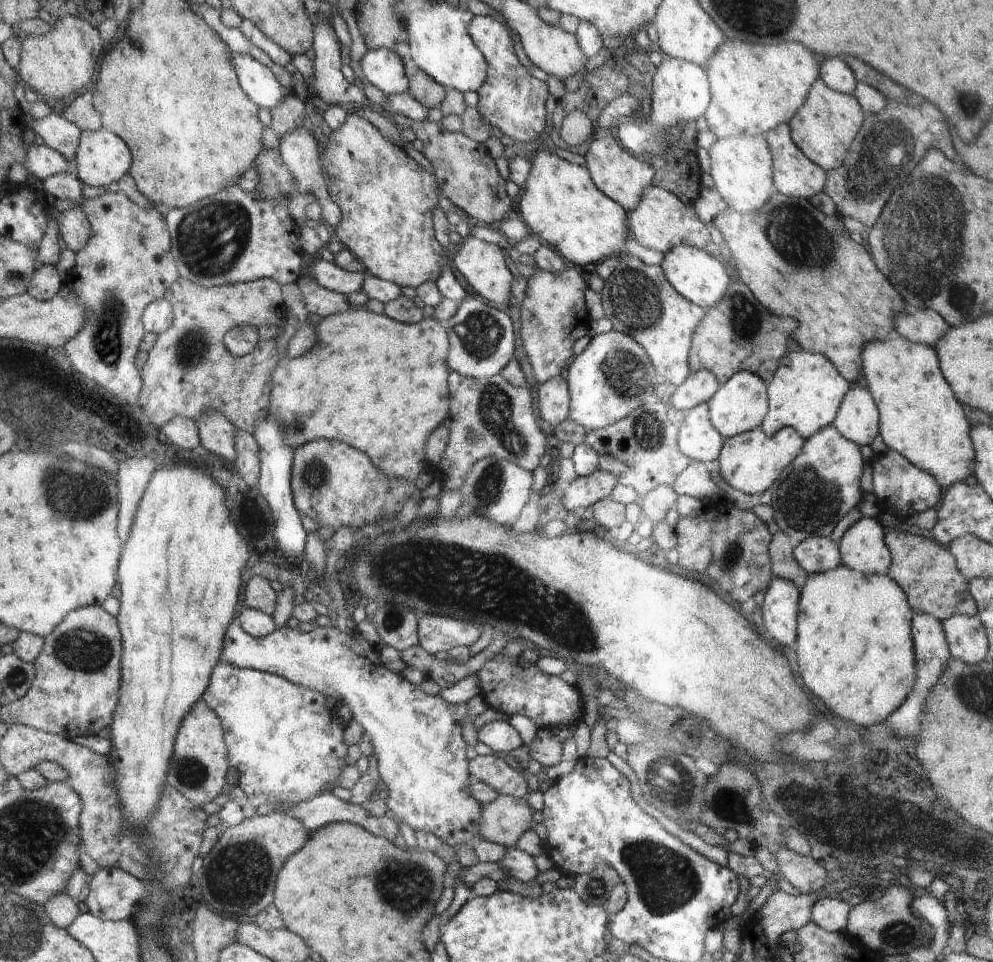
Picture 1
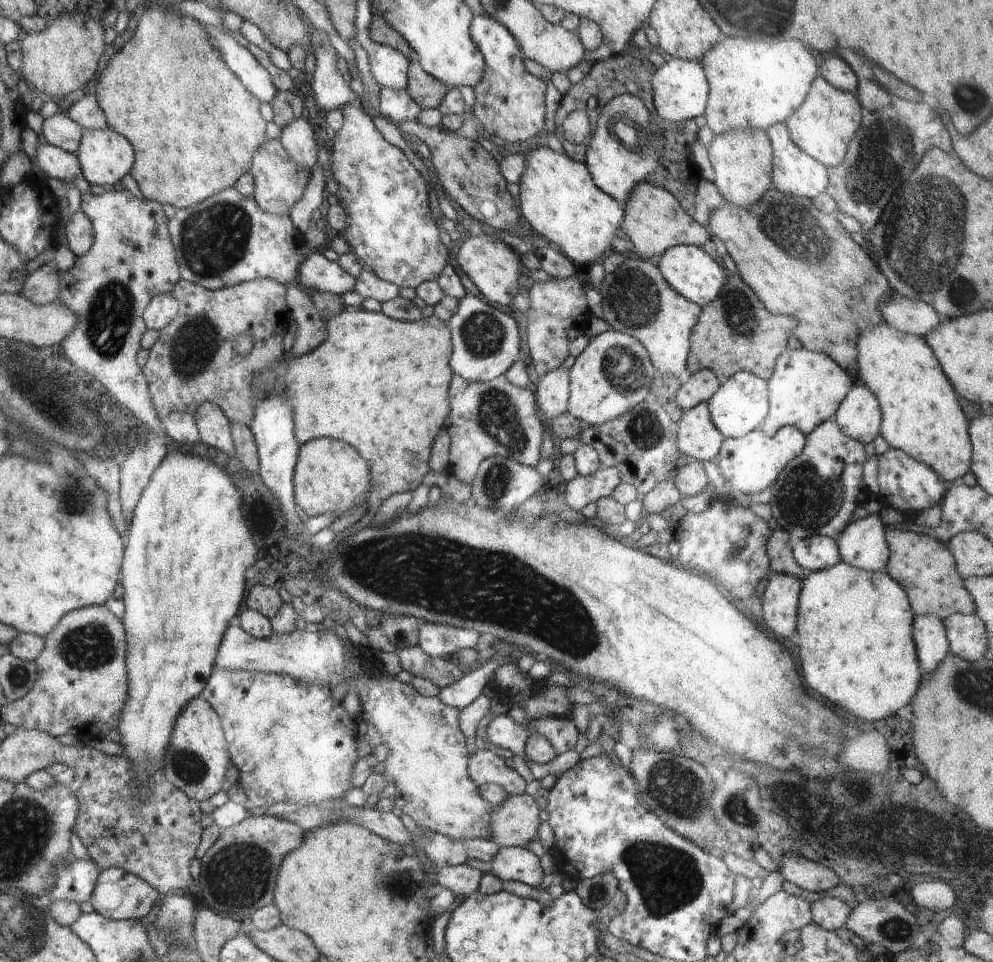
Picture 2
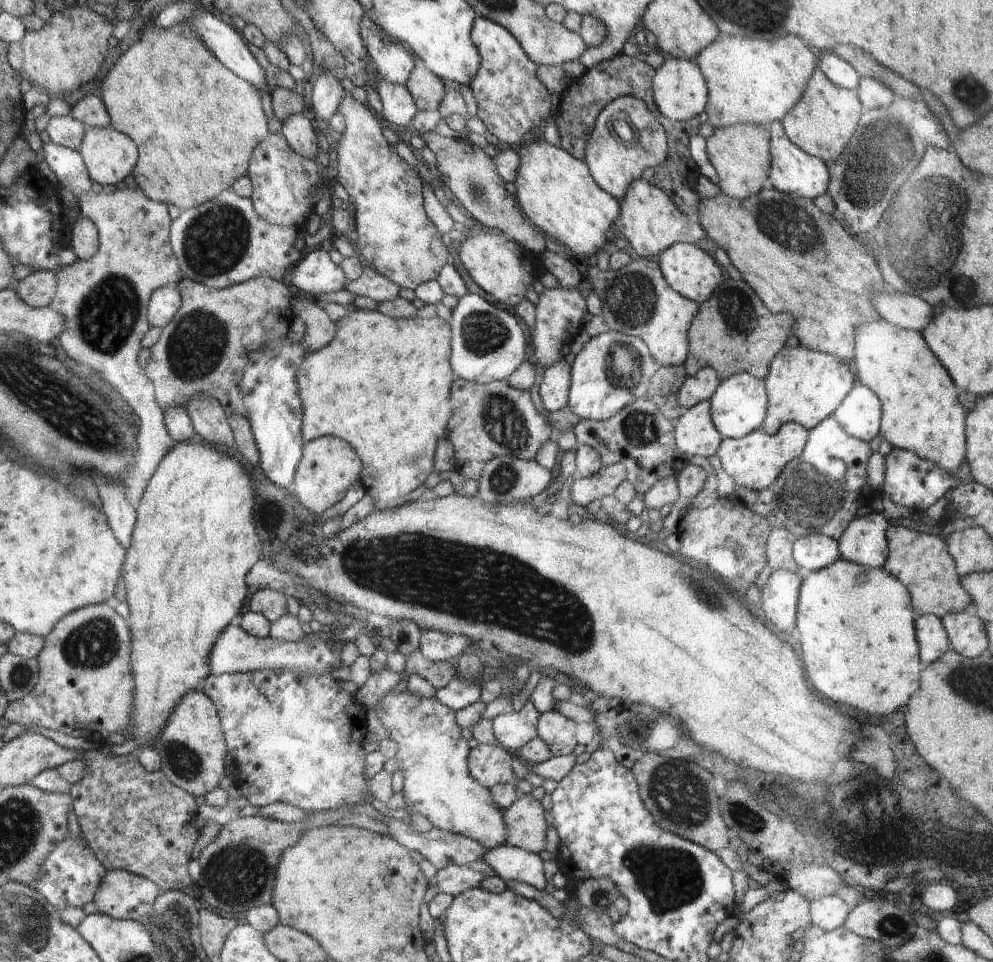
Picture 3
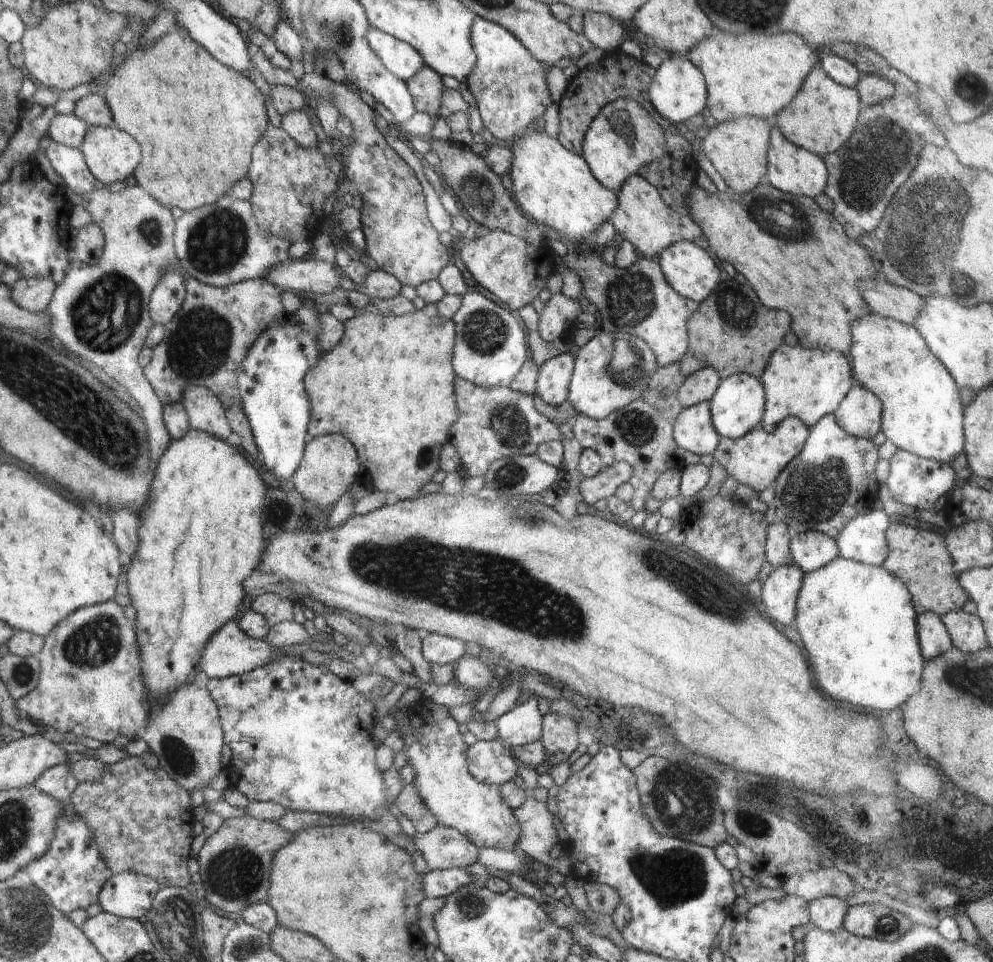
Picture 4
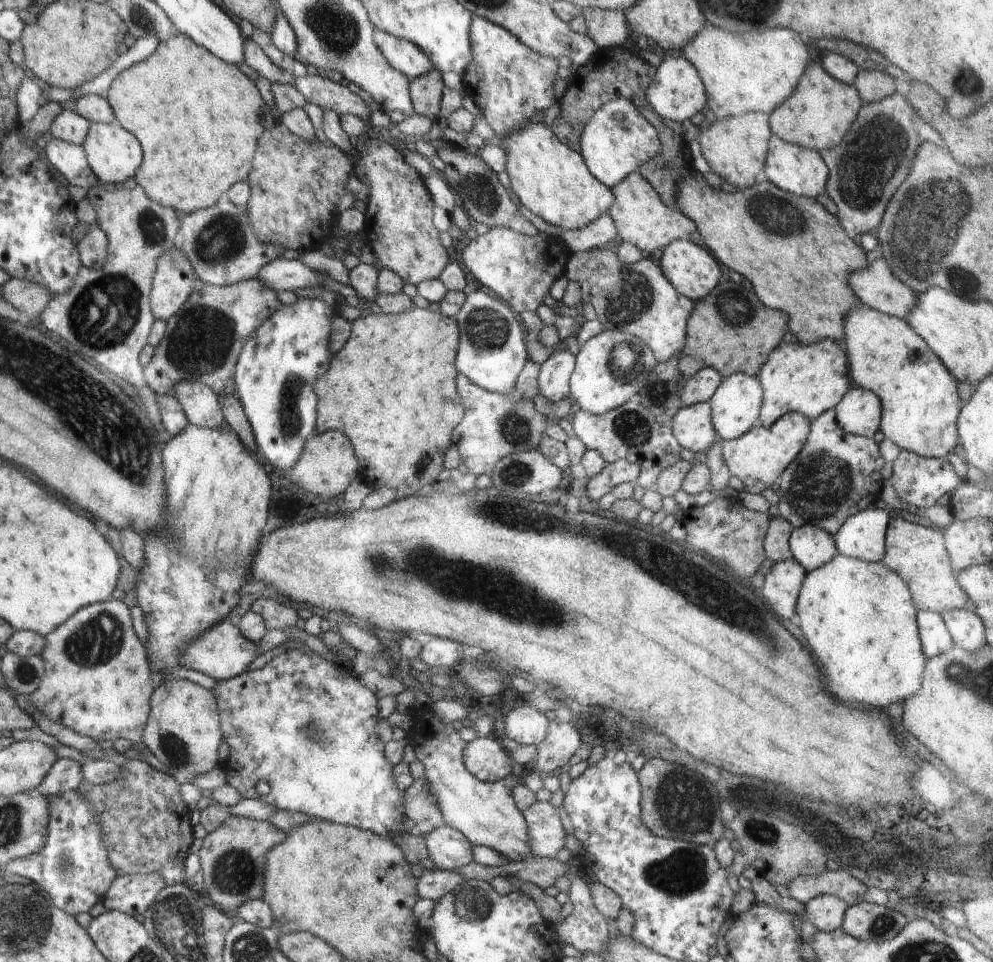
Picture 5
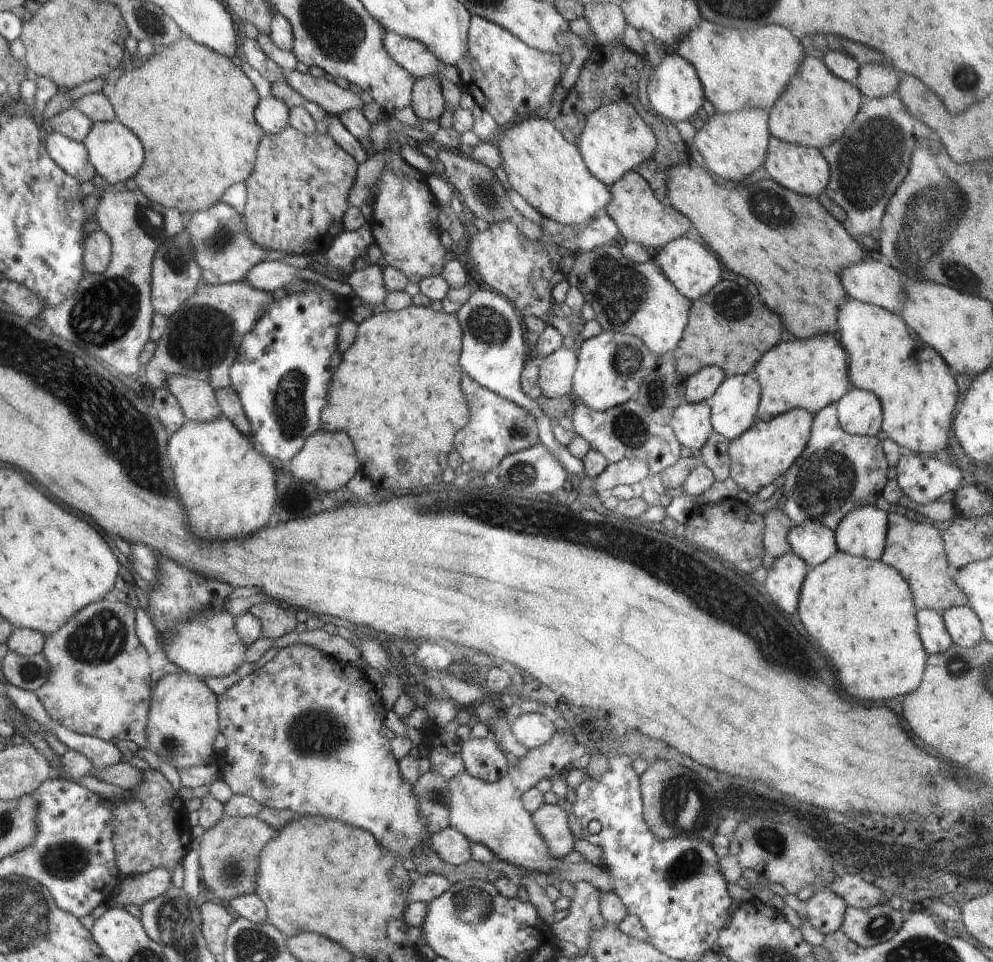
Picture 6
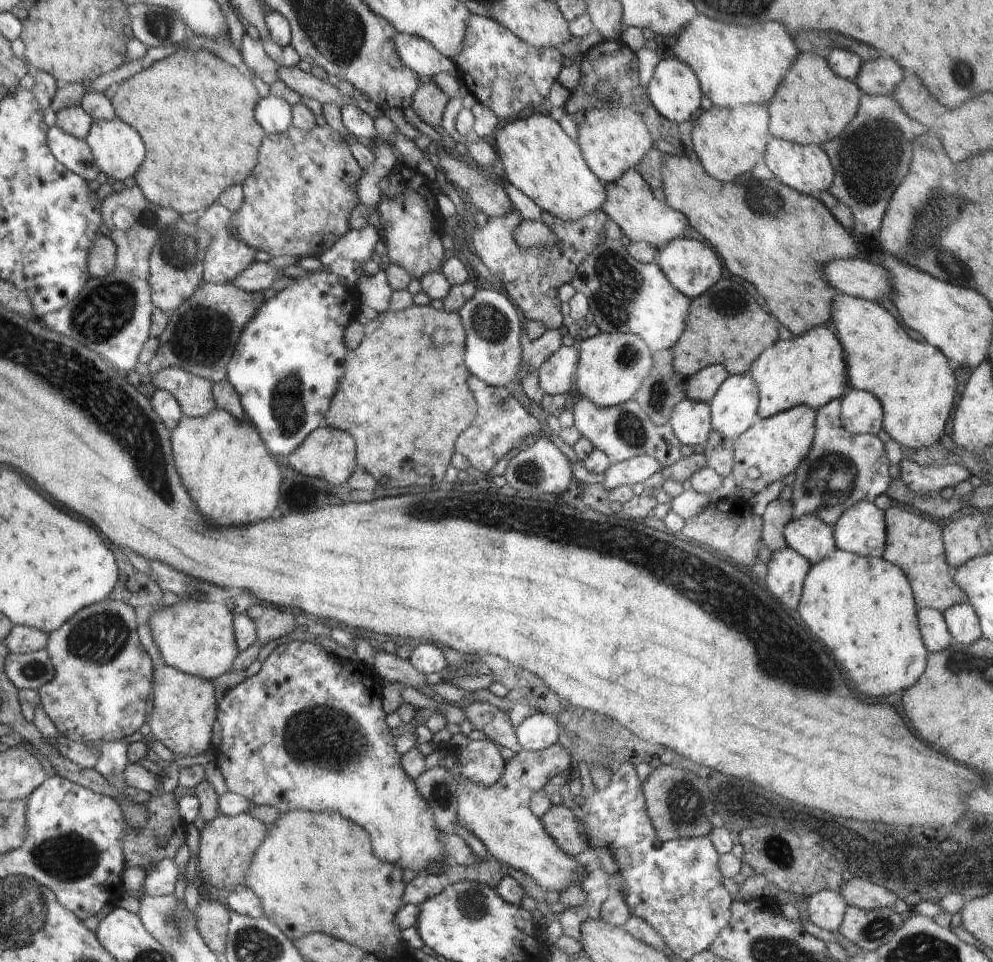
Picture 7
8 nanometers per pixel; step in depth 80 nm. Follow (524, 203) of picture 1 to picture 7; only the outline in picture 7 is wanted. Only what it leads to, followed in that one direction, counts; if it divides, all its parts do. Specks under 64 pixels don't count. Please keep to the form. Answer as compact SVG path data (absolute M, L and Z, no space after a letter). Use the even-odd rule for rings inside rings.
M536 113L507 121L499 125L491 140L502 160L506 182L514 184L541 210L563 221L575 221L603 205L607 195L605 185L588 168L576 141L550 115Z

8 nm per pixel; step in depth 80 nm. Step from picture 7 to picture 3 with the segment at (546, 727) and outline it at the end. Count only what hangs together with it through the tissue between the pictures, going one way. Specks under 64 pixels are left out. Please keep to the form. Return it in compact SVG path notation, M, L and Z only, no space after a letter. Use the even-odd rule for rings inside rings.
M527 700L520 711L510 711L493 719L496 740L509 752L524 746L537 736L540 713L531 700Z

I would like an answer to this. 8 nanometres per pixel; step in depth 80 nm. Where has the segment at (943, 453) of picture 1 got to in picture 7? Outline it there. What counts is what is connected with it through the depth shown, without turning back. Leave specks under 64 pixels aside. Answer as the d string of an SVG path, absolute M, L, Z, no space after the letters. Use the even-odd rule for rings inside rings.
M849 294L832 300L832 324L845 352L849 388L874 394L884 408L883 429L902 447L923 449L940 442L956 398L957 378L948 358L928 342L910 340L902 324L876 301ZM908 356L930 356L914 362Z

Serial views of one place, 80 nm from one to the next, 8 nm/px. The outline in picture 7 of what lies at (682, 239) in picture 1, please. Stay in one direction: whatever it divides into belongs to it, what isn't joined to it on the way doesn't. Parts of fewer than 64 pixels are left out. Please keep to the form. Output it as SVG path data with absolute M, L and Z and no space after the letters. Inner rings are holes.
M628 169L614 182L606 183L605 191L607 195L600 210L621 228L630 242L645 242L660 249L667 242L684 237L688 219L681 212L669 207L665 201L657 199L636 169Z

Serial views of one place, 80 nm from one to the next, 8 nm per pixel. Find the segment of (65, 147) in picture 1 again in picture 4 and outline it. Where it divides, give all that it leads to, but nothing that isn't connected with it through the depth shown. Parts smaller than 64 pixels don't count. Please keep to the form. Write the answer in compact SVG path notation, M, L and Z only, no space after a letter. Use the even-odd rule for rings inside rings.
M73 112L57 114L50 123L47 134L57 143L80 149L84 134L87 134L86 122L78 118Z

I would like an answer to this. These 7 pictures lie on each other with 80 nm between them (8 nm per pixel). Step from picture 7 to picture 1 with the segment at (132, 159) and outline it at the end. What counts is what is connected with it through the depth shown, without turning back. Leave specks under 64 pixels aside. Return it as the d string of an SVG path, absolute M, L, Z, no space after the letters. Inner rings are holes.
M87 130L80 138L76 162L82 183L106 189L131 170L130 147L113 131Z

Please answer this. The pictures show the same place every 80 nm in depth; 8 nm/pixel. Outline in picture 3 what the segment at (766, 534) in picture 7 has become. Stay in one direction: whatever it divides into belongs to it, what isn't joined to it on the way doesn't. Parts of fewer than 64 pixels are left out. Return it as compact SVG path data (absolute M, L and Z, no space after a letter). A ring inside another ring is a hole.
M776 526L769 534L766 552L767 565L771 570L777 571L780 569L791 570L792 572L802 572L799 566L795 563L792 547L797 538L784 527Z

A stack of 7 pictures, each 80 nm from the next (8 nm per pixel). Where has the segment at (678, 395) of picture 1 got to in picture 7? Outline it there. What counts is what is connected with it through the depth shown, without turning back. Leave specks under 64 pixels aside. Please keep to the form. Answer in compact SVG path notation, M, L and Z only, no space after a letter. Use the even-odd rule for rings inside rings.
M720 363L704 367L688 378L687 397L696 402L708 403L728 375L729 372Z

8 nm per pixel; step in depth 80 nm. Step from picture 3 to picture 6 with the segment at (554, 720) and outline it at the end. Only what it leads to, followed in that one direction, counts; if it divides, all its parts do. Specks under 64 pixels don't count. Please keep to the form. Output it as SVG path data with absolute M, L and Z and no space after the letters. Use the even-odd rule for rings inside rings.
M434 722L427 723L423 743L428 747L426 758L430 760L434 774L440 774L450 790L450 827L459 830L470 842L484 844L495 858L509 862L517 869L550 873L557 859L550 856L548 844L534 826L532 815L522 806L520 796L544 778L558 778L560 772L571 764L572 750L577 744L574 735L569 730L556 730L546 744L529 749L518 765L510 766L506 776L488 783L465 772L460 756L462 742L458 743L456 739L444 742L443 732Z

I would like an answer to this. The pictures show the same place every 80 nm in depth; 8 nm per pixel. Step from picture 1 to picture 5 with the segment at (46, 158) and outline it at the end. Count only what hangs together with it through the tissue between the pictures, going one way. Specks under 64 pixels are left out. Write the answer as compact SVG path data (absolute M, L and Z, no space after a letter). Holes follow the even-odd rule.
M53 136L46 143L44 152L52 166L72 186L83 186L90 189L97 184L98 178L88 164L87 153L83 145L72 144Z

